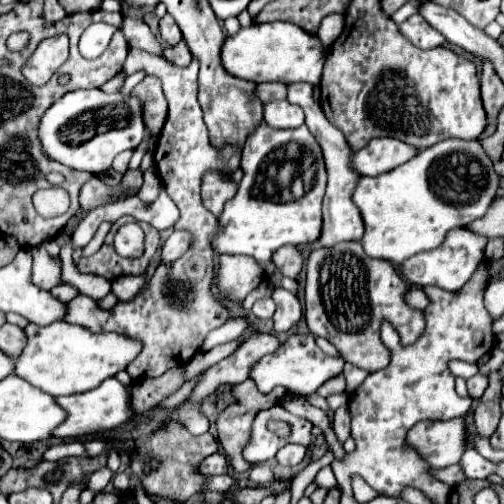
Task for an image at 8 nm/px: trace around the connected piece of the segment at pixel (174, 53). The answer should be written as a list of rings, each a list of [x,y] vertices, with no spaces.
[[[180,40],[176,46],[166,46],[164,48],[164,58],[174,62],[176,66],[188,66],[192,56],[190,56],[190,50],[186,48],[186,42]]]

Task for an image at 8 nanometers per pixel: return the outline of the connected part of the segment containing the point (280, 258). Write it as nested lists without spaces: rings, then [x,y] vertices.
[[[294,246],[280,248],[280,250],[272,256],[272,260],[274,260],[274,264],[278,266],[278,270],[280,270],[284,276],[292,278],[292,280],[296,280],[296,276],[300,274],[300,270],[302,270],[302,266],[304,266],[304,260],[302,260],[298,248],[294,248]]]

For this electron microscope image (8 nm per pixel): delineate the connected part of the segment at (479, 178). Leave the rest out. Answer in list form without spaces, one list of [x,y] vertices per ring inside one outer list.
[[[450,138],[444,142],[438,142],[420,156],[408,160],[406,164],[380,174],[380,176],[362,176],[358,180],[356,192],[354,192],[354,204],[360,208],[362,220],[366,224],[364,238],[360,240],[366,254],[372,258],[384,258],[392,264],[402,264],[402,260],[408,260],[410,256],[416,256],[418,252],[426,252],[430,248],[438,248],[442,240],[448,236],[454,228],[464,228],[472,224],[474,220],[482,218],[486,210],[490,208],[492,200],[496,198],[500,188],[500,174],[494,170],[494,162],[490,156],[486,156],[486,150],[478,140],[458,140]]]

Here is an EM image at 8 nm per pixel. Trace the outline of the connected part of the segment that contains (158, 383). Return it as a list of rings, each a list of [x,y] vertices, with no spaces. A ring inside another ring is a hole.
[[[172,368],[164,372],[160,378],[148,378],[130,386],[132,405],[136,413],[146,410],[145,407],[158,406],[164,398],[174,394],[184,384],[184,370]]]

